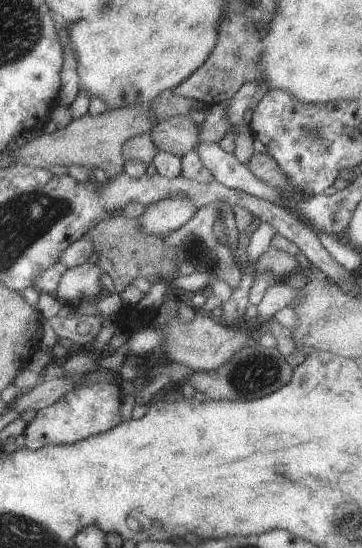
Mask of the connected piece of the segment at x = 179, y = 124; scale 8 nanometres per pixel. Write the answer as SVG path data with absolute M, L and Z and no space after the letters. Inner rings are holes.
M180 115L155 123L149 134L159 151L182 158L197 148L199 132L199 126L189 115Z

